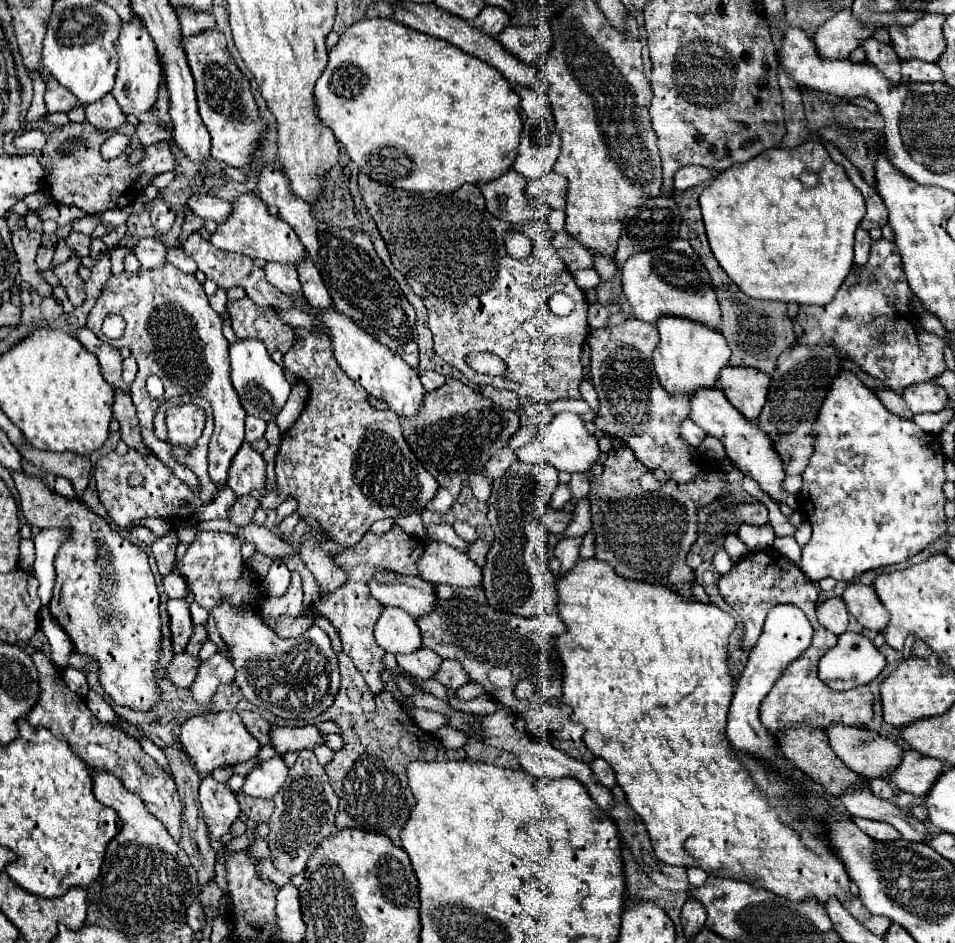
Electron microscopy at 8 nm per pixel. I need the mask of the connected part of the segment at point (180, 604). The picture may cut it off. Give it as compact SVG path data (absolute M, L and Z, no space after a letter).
M184 599L168 601L168 611L172 617L172 637L174 637L174 653L184 653L190 637L192 637L192 617L188 611L188 603Z

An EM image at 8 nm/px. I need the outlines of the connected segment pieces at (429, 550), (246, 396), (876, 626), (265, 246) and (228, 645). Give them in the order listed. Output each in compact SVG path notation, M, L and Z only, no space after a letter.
M426 543L418 573L430 583L454 587L482 587L482 569L462 551L446 543Z
M238 339L230 345L230 363L232 363L232 383L238 391L240 403L248 415L260 417L264 421L274 421L280 409L284 407L288 395L290 395L290 383L286 383L286 377L282 373L282 367L272 361L262 341L256 339Z
M854 583L848 585L848 589L844 591L844 603L848 607L848 611L856 617L856 621L870 629L880 633L882 627L886 627L886 623L890 623L890 615L886 615L886 609L882 607L876 591L870 585L864 583Z
M248 193L242 195L238 201L234 201L232 215L218 227L218 231L212 235L210 241L224 251L236 251L252 259L286 263L292 267L298 267L298 263L302 263L302 259L306 257L306 249L298 239L298 235L294 233L294 229L288 223L284 223L280 217L270 215L262 199Z
M224 603L210 611L208 635L220 647L236 669L234 683L240 687L246 701L266 709L282 719L310 721L322 715L336 699L340 687L340 665L332 651L330 637L318 627L310 627L294 639L280 639L276 633L254 615L238 613Z

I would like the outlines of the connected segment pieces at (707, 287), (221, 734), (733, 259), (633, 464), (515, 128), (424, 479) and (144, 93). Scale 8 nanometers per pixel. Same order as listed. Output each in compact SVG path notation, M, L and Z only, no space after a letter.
M674 239L654 251L632 255L620 269L620 281L636 319L656 323L662 315L674 315L720 331L722 311L712 291L712 279L686 239Z
M224 711L224 713L210 713L210 715L198 715L198 717L190 717L184 723L184 731L180 737L184 751L190 756L194 765L202 775L210 775L214 769L218 767L230 767L242 761L248 761L252 757L258 755L260 751L260 743L254 735L248 733L242 722L242 717L232 711Z
M818 141L794 149L770 149L768 155L748 163L734 163L700 193L700 209L710 249L742 293L752 299L798 305L824 305L834 299L854 265L854 231L866 213L860 191Z
M612 449L608 453L608 459L604 461L604 471L600 477L594 477L590 481L590 503L592 503L592 531L596 537L596 557L600 561L606 561L614 567L614 571L618 575L622 575L624 579L632 579L632 581L646 581L646 583L658 583L658 585L666 585L670 587L674 593L678 593L684 601L696 601L692 595L692 585L696 581L694 571L686 565L686 555L692 547L692 543L698 537L698 523L696 523L696 515L698 509L708 505L710 501L714 501L716 497L720 497L724 493L724 489L728 487L726 481L710 481L712 473L710 473L710 465L706 465L698 479L690 481L690 483L674 483L668 481L662 489L658 491L646 491L640 487L640 475L646 473L648 467L642 465L632 451L628 449Z
M362 19L342 33L338 45L328 53L328 65L316 83L316 103L318 103L318 117L334 131L338 143L346 149L346 153L360 167L362 173L366 173L370 179L374 179L378 183L398 187L404 191L418 191L418 193L424 193L424 191L452 193L458 187L462 187L464 183L480 185L480 183L496 179L498 175L504 175L512 167L512 163L518 155L520 133L522 133L522 125L526 119L526 115L520 107L520 97L516 95L516 91L512 89L512 85L504 79L504 75L500 71L496 71L488 63L478 61L476 57L460 51L452 43L430 37L426 33L410 29L392 19Z
M296 329L296 343L284 355L284 367L310 387L310 399L296 423L282 435L276 455L276 495L264 495L260 505L264 509L276 509L288 495L298 501L300 517L312 517L320 527L340 545L356 545L370 525L378 519L406 517L410 513L422 513L438 491L438 481L424 469L424 465L410 451L402 437L398 415L392 411L376 411L368 405L366 389L354 383L336 363L330 337L306 329Z
M134 17L134 21L130 23L122 23L116 49L120 55L120 69L116 75L116 85L112 89L114 99L126 115L140 115L144 111L150 111L158 99L158 91L164 87L164 75L154 41L150 39L150 35L146 35L146 29L142 27L138 17Z

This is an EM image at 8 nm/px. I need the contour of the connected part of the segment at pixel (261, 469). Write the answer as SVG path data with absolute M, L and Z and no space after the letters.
M244 443L236 453L228 471L228 487L236 497L244 497L254 489L266 487L266 461L250 447L250 443Z

